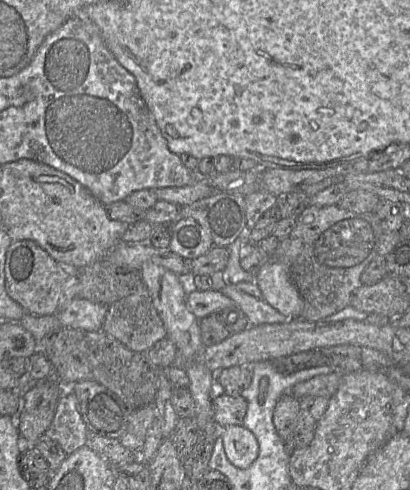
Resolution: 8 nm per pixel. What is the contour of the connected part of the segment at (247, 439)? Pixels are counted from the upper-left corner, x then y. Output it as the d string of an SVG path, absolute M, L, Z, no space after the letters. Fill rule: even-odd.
M227 426L220 430L228 460L239 469L249 468L259 455L255 436L244 426Z

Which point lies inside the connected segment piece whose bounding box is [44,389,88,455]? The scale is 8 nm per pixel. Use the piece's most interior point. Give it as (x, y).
(67, 428)

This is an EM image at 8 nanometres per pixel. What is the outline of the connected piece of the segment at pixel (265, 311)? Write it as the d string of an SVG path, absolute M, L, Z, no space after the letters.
M227 284L221 293L233 300L242 309L250 326L281 324L289 321L289 318L276 311L264 300L259 300L240 291L235 284Z

